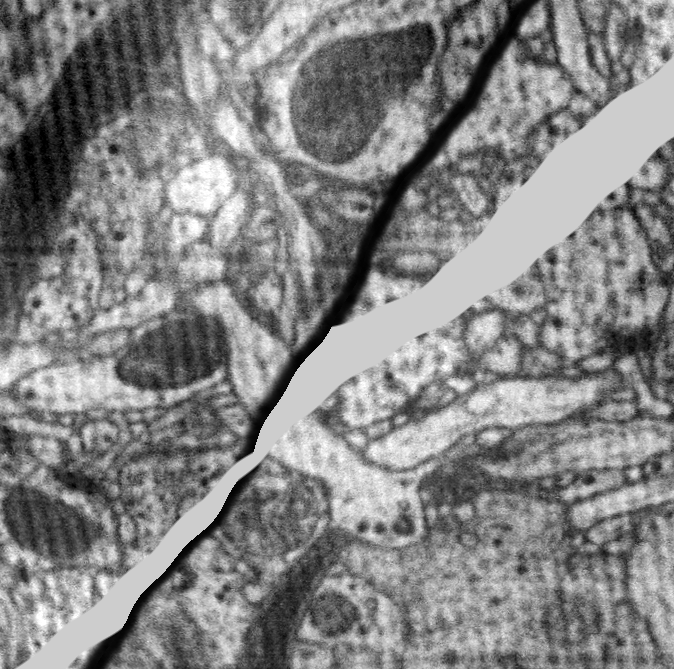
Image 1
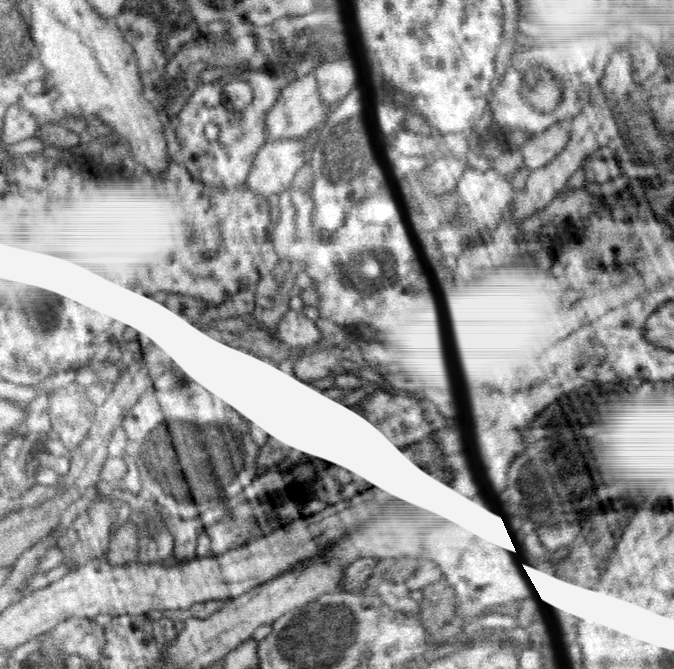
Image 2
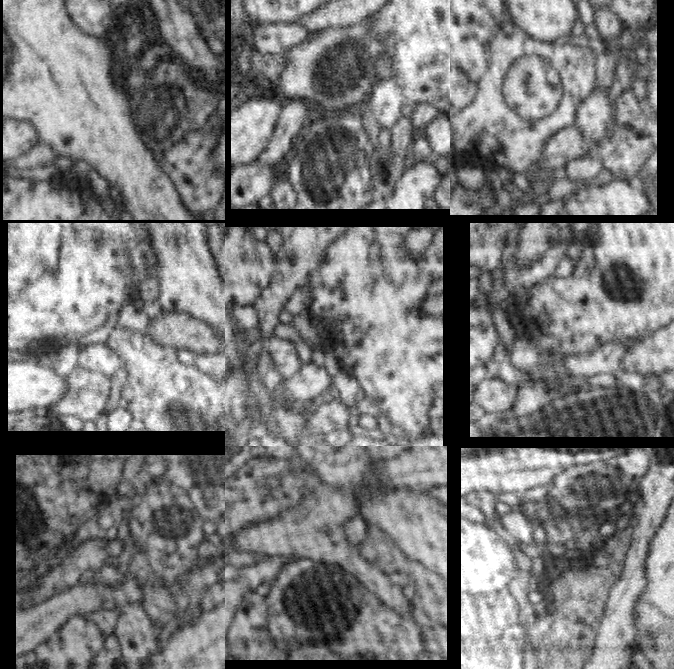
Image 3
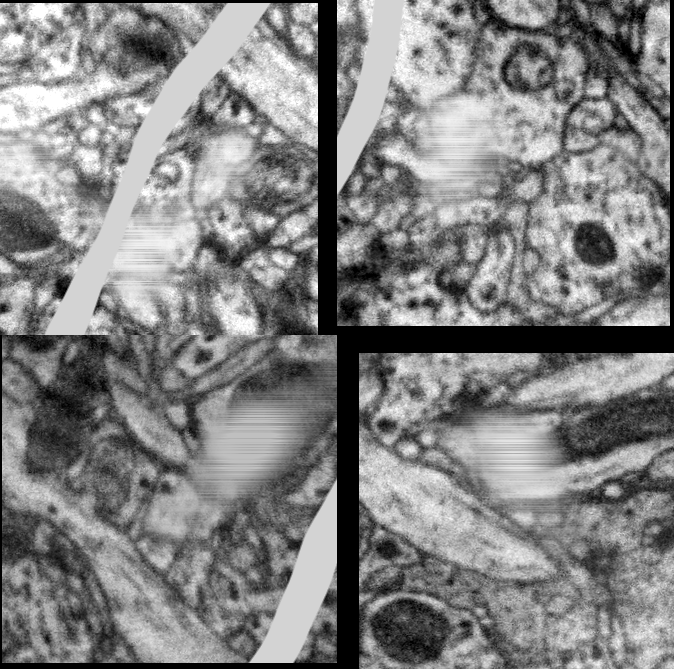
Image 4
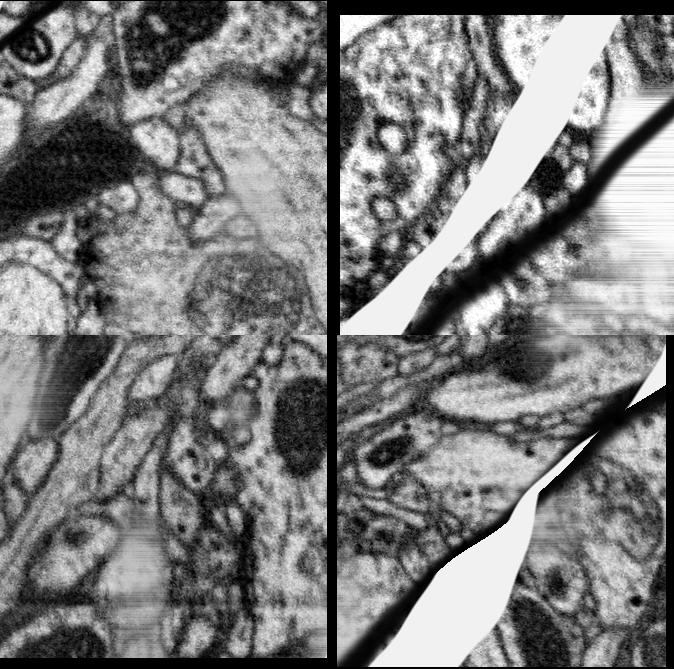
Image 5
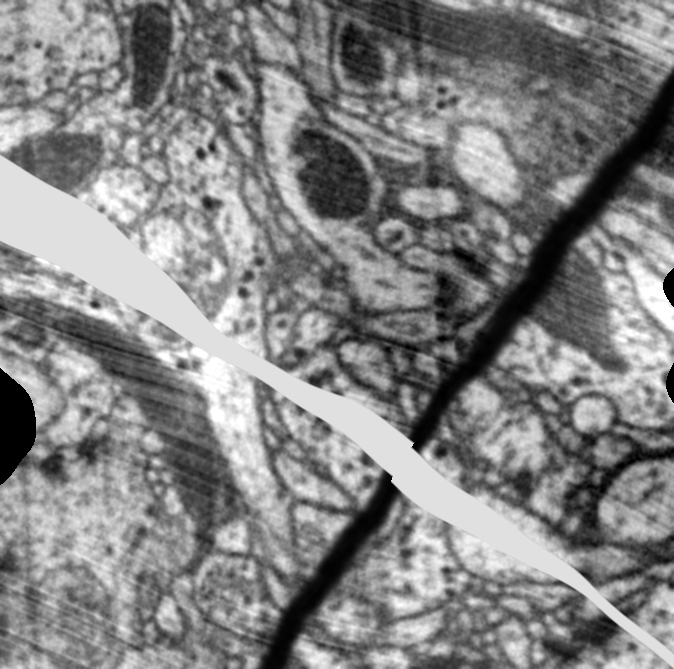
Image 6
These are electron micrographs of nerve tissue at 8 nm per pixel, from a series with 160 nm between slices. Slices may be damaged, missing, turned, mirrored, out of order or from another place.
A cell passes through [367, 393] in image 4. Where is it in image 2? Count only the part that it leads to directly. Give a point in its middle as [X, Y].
[317, 365]

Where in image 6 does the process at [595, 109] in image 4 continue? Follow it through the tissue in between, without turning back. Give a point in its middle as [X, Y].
[513, 641]

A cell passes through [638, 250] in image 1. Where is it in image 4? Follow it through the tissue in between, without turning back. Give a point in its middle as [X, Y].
[597, 226]

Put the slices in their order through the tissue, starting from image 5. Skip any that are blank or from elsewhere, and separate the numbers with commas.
5, 6, 1, 4, 3, 2

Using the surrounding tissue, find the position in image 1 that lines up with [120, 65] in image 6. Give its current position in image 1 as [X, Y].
[91, 568]

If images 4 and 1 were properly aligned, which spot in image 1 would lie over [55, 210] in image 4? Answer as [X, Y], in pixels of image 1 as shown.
[62, 503]

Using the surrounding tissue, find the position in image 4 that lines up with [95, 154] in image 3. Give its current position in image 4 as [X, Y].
[48, 513]

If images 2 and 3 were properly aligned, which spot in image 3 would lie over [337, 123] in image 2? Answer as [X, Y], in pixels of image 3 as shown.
[315, 130]

